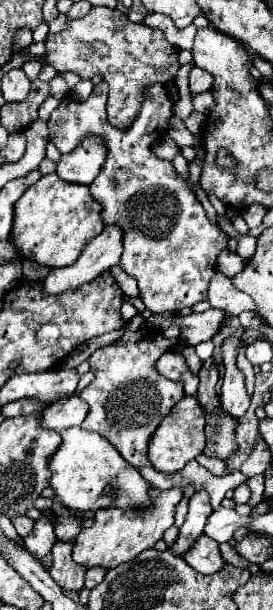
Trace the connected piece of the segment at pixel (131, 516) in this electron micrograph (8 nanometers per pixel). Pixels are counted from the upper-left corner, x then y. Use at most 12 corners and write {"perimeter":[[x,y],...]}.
{"perimeter":[[151,488],[149,510],[97,510],[75,562],[111,570],[173,526],[181,488]]}

